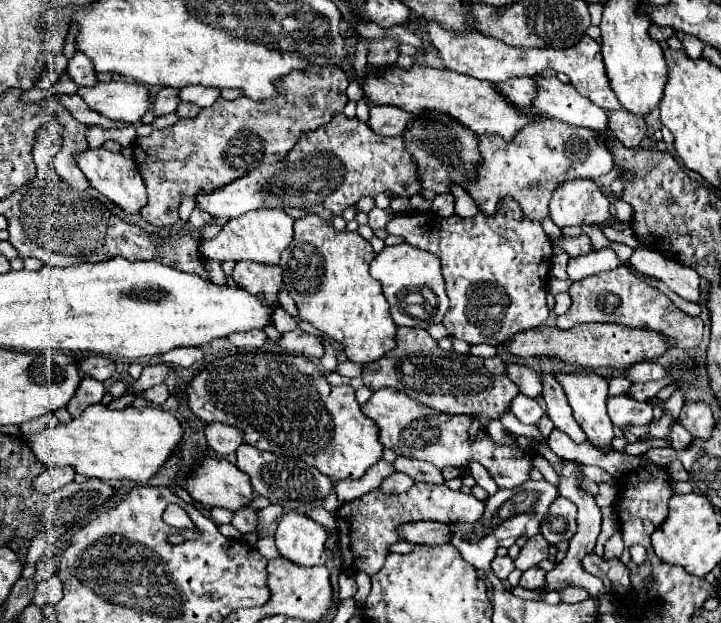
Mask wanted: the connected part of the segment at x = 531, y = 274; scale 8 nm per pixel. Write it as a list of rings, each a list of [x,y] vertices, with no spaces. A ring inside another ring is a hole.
[[[503,198],[497,204],[495,214],[477,212],[473,218],[461,218],[457,214],[449,218],[441,218],[433,212],[411,212],[393,216],[387,224],[387,232],[401,236],[407,244],[417,246],[421,250],[433,252],[441,260],[441,272],[445,278],[445,290],[451,300],[451,306],[443,318],[445,328],[451,332],[453,338],[459,338],[467,344],[493,344],[499,346],[505,340],[513,338],[517,332],[525,332],[529,328],[541,326],[547,316],[549,308],[545,304],[547,294],[547,272],[551,266],[553,244],[543,232],[539,222],[529,220],[521,206],[513,202],[513,198]]]

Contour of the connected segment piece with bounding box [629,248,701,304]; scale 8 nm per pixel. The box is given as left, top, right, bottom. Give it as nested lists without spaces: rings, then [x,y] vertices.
[[[637,248],[629,262],[635,270],[663,280],[683,300],[695,302],[695,304],[701,302],[699,274],[691,270],[689,266],[683,266],[677,260],[665,258],[663,254],[647,250],[647,248]]]

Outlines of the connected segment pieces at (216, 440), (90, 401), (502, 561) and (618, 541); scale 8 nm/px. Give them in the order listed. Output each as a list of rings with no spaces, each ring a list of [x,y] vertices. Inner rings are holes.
[[[219,422],[205,426],[205,438],[207,444],[221,456],[233,454],[243,444],[243,434],[237,428]]]
[[[83,374],[83,380],[77,388],[77,394],[69,400],[67,404],[67,410],[71,412],[71,416],[77,416],[81,414],[87,406],[93,406],[93,404],[99,404],[105,394],[104,384],[101,384],[99,380],[95,378],[89,378],[87,374]]]
[[[497,556],[497,558],[493,560],[493,564],[491,564],[491,566],[493,566],[495,576],[497,576],[499,580],[503,580],[503,582],[505,582],[505,580],[507,580],[507,576],[515,570],[515,564],[513,564],[513,560],[511,560],[509,556],[503,556],[503,558],[501,558],[501,556]]]
[[[618,531],[614,534],[605,544],[604,559],[619,558],[624,549],[624,542],[621,536],[621,532]]]

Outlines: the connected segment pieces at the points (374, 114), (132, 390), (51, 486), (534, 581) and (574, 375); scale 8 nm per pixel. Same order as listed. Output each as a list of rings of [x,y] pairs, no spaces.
[[[371,106],[369,126],[381,136],[403,136],[413,118],[417,116],[397,106]]]
[[[159,364],[159,366],[145,366],[141,378],[135,380],[135,382],[129,386],[127,394],[137,394],[137,392],[141,392],[141,390],[153,388],[155,384],[161,384],[161,382],[165,380],[167,372],[169,372],[169,366],[165,366],[165,364]]]
[[[55,468],[55,470],[45,470],[43,474],[39,474],[33,480],[33,488],[43,492],[43,494],[51,494],[59,488],[63,488],[65,484],[69,484],[73,480],[75,472],[73,468]]]
[[[529,568],[527,572],[523,572],[519,586],[525,588],[543,588],[545,586],[545,570],[543,568]]]
[[[557,372],[555,374],[557,382],[563,386],[565,396],[569,406],[573,408],[573,418],[577,420],[577,424],[581,426],[581,430],[587,434],[587,440],[599,448],[611,450],[611,440],[613,440],[613,424],[607,416],[607,408],[605,402],[609,398],[607,394],[607,378],[595,374],[595,372]]]

